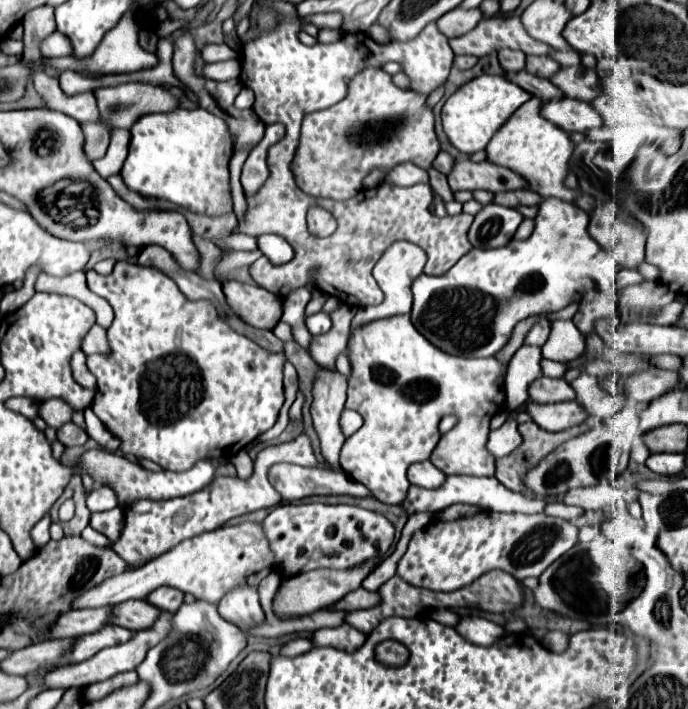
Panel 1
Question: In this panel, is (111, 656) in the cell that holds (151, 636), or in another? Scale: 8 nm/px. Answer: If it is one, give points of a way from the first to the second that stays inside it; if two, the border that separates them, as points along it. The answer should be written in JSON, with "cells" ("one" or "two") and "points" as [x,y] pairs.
{"cells":"one","points":[[131,649]]}

